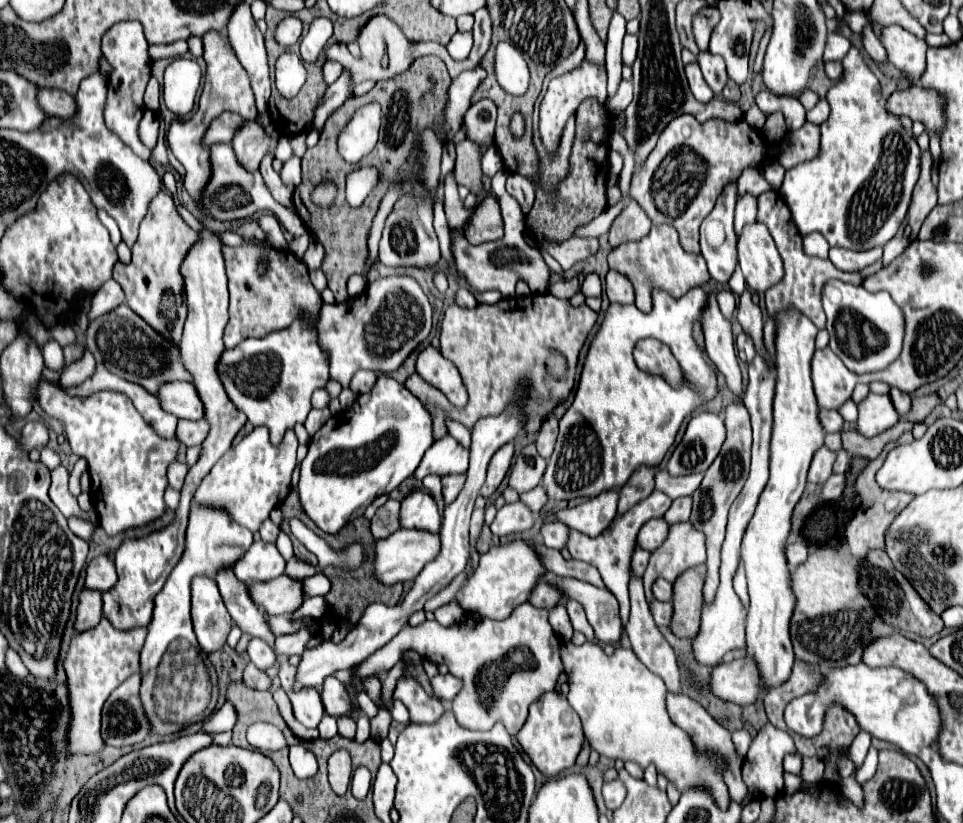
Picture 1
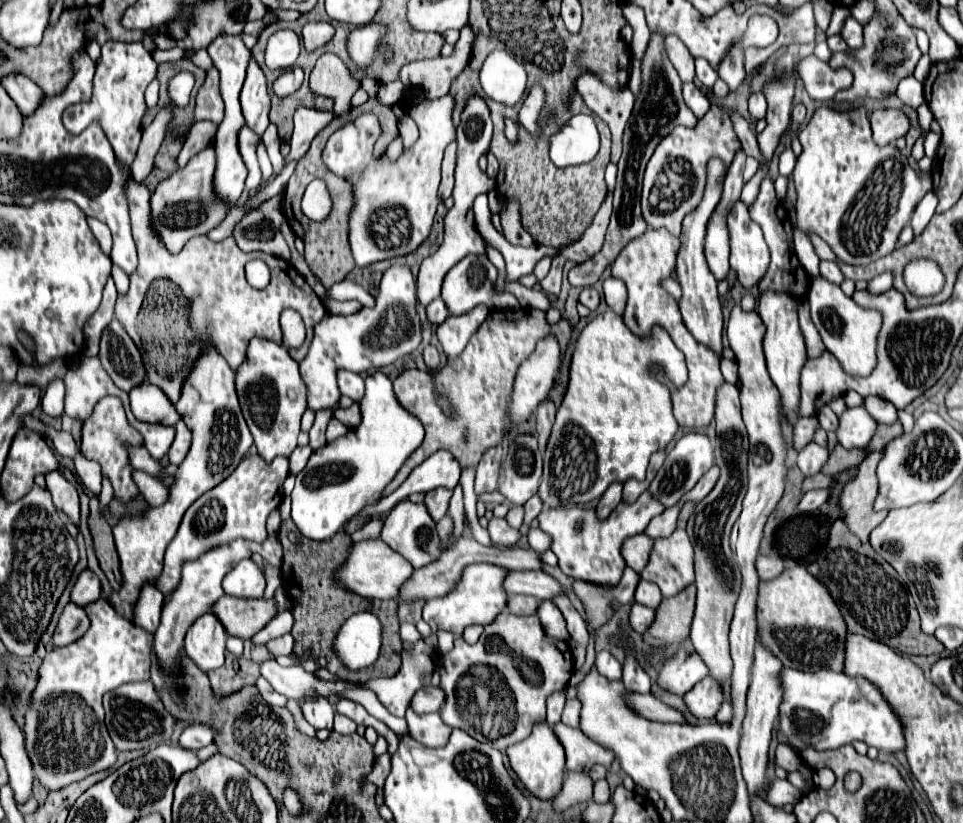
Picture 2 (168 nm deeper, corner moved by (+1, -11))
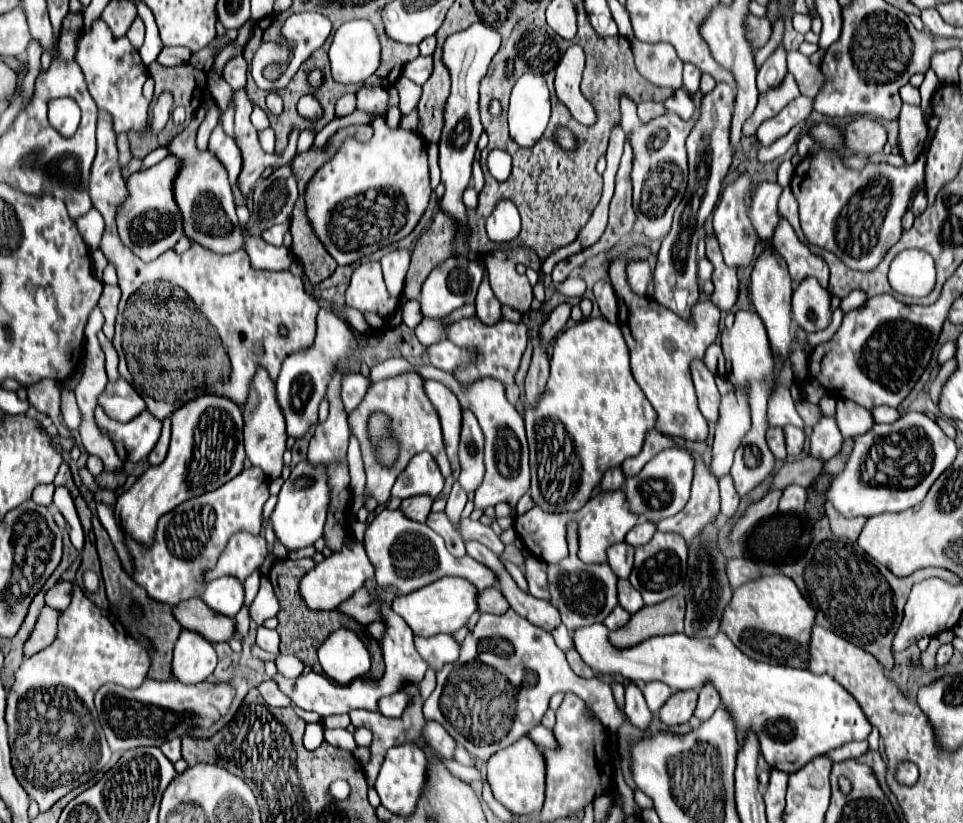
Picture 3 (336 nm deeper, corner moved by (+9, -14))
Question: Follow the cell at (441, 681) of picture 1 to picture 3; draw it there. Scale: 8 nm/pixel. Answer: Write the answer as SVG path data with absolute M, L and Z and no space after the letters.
M397 692L379 700L379 712L387 718L401 718L403 710L411 704L411 694Z

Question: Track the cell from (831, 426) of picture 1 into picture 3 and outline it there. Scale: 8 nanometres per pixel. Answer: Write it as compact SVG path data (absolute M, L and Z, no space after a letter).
M771 428L767 430L767 444L771 448L771 452L775 454L777 460L785 460L787 458L787 450L785 450L785 438L783 438L783 430L781 428Z

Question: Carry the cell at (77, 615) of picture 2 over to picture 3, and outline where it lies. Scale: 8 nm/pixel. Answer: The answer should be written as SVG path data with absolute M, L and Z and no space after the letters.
M43 606L41 614L37 618L35 630L29 636L29 640L25 642L25 656L33 656L39 650L47 648L51 642L55 642L55 634L59 628L59 610L51 610L51 606Z

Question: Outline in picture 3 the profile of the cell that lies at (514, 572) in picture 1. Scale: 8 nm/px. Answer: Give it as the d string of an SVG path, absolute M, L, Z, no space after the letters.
M439 578L433 584L419 588L407 596L399 596L393 602L393 610L409 624L409 628L419 636L435 636L435 634L453 634L467 624L467 620L477 612L477 596L479 590L475 584L467 582L465 578Z

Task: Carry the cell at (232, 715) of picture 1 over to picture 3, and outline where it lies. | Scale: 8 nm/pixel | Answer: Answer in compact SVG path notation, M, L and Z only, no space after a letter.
M173 738L173 740L165 742L165 744L161 746L161 750L163 750L163 754L165 754L171 762L177 762L179 756L181 756L181 738Z

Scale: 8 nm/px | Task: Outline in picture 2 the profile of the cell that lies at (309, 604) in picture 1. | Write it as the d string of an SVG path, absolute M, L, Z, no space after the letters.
M283 611L283 613L277 613L255 637L253 637L253 643L267 643L269 639L275 639L275 637L281 637L285 633L289 633L293 627L293 615L289 611Z

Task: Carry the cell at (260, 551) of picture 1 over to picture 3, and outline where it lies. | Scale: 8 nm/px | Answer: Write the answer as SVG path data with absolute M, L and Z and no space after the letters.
M221 576L217 580L207 582L201 598L215 612L233 618L245 602L245 588L243 588L243 582L239 582L239 578Z

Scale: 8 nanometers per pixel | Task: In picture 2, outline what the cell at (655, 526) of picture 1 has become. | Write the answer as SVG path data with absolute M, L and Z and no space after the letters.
M643 533L625 539L623 545L621 545L621 555L623 555L627 567L641 573L643 567L647 565L647 559L649 559L649 553L651 553L651 543L653 543L653 539L649 539Z

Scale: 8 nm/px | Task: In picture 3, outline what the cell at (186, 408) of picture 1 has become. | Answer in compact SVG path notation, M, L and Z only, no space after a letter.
M123 378L117 382L107 382L105 392L99 396L99 404L105 408L105 412L119 420L119 422L129 422L137 414L141 414L145 408L143 398L137 394L137 390Z

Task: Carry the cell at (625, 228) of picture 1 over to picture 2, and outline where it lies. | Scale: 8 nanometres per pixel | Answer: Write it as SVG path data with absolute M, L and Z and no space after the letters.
M651 35L651 43L647 47L645 59L643 59L643 87L635 99L635 109L633 115L627 123L627 131L623 135L623 155L619 159L619 173L617 173L617 185L615 185L615 197L613 197L613 215L611 215L611 225L607 229L605 245L599 253L595 253L589 261L577 263L569 271L569 283L573 287L589 287L595 285L605 271L607 265L615 261L619 251L635 237L645 233L645 219L641 215L641 205L639 205L639 195L641 195L641 183L643 183L643 171L653 155L655 147L663 139L663 135L669 135L677 125L695 125L697 117L691 113L691 109L683 103L681 97L681 79L667 59L663 51L663 37L661 35Z

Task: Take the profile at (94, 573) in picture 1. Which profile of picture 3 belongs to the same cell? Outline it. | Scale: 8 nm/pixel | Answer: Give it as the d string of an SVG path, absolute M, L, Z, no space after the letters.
M57 582L47 594L45 594L45 604L55 608L55 610L67 610L71 602L71 582Z

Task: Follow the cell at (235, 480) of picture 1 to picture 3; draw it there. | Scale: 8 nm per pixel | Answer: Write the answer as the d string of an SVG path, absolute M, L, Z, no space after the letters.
M255 466L243 468L231 482L219 486L213 492L191 498L179 504L175 510L165 514L157 526L155 544L145 550L141 544L125 536L127 548L135 560L133 580L147 590L147 594L171 606L201 596L203 580L201 574L215 566L219 554L225 550L227 540L237 532L261 534L261 508L269 498L269 478Z

